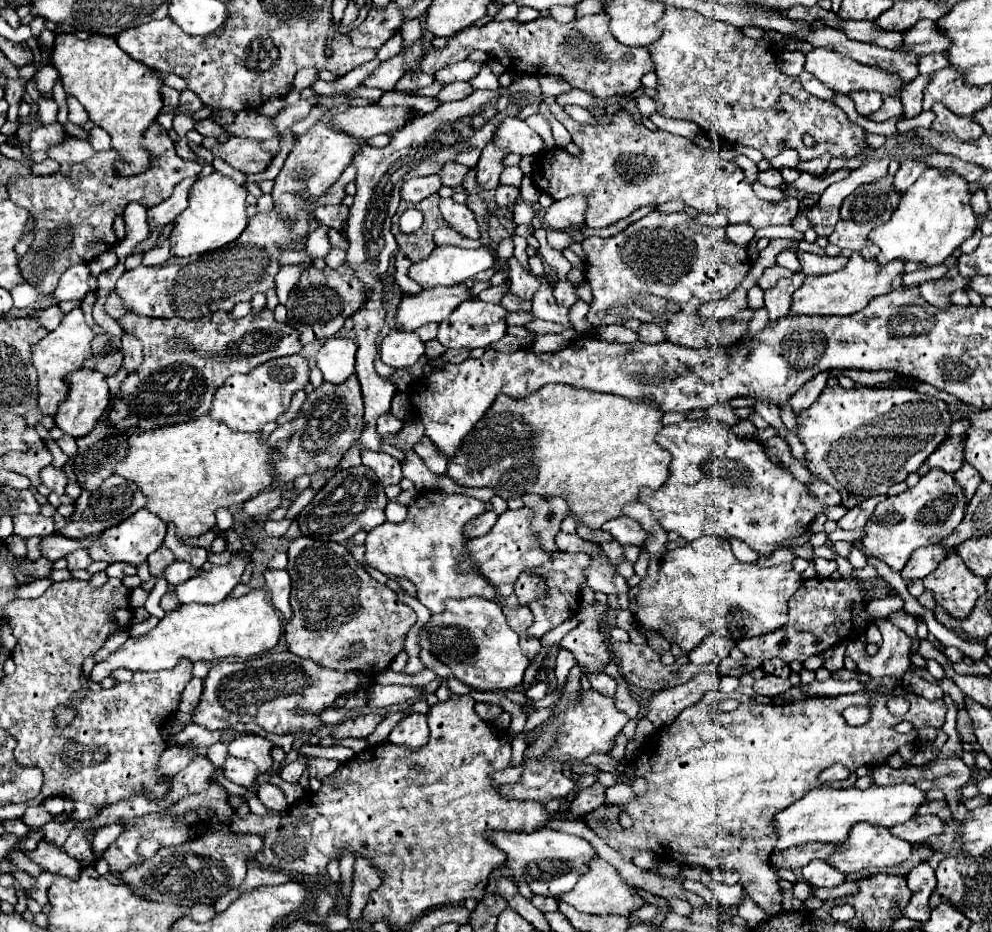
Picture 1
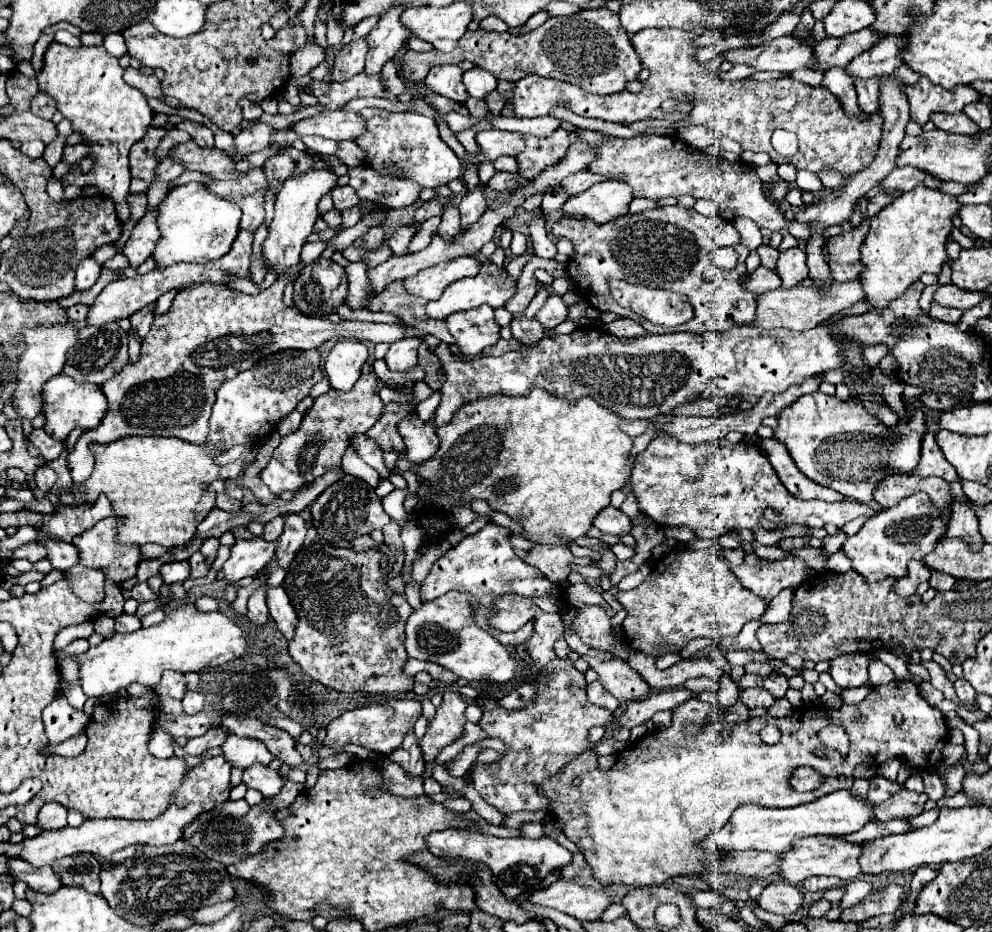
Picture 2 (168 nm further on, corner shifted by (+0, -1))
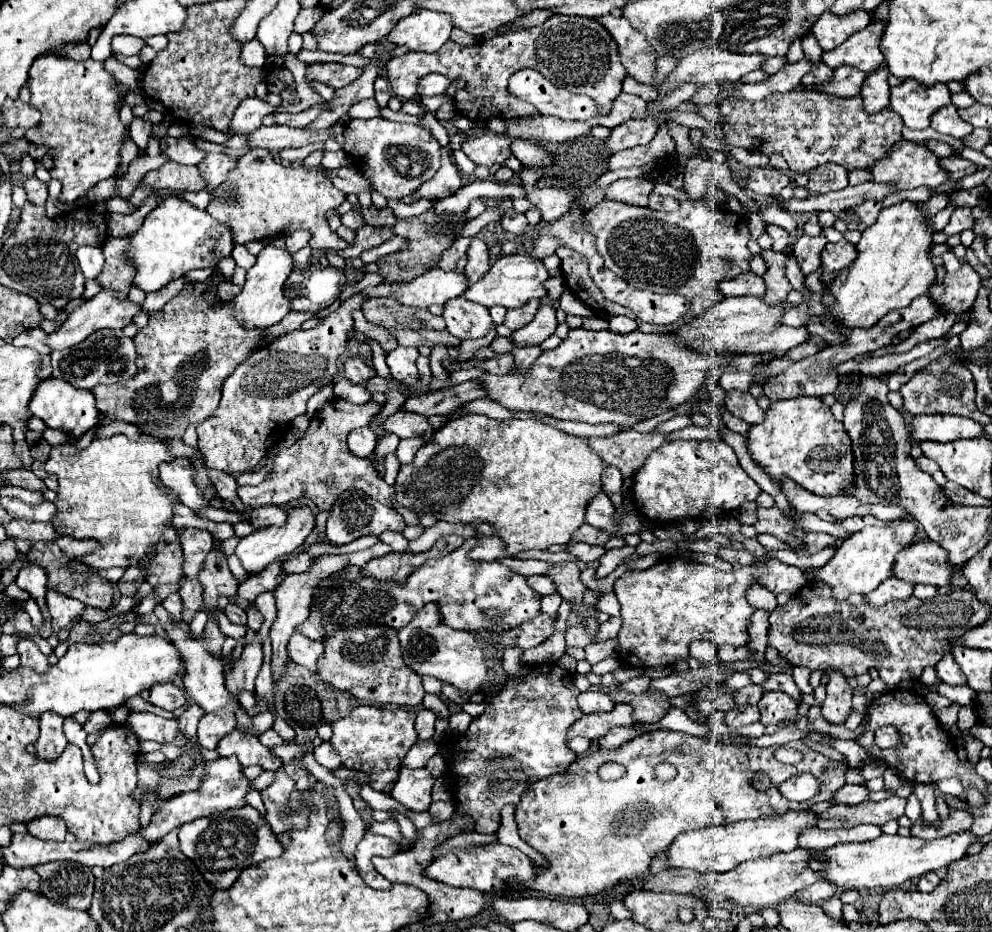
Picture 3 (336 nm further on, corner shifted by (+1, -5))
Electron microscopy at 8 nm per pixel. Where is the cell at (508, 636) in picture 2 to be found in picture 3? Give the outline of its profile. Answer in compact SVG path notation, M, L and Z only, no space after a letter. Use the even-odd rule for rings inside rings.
M475 538L465 540L461 548L453 550L451 554L427 560L421 568L415 568L409 578L399 586L397 582L381 582L371 576L363 576L363 570L359 566L345 566L335 574L339 582L349 584L347 588L331 588L327 590L325 602L313 600L309 620L305 620L295 632L307 636L309 640L325 642L327 632L323 624L333 626L389 626L395 630L401 630L427 602L437 602L441 620L455 628L455 630L487 630L487 628L515 628L517 624L531 620L541 610L541 594L533 592L525 578L509 570L507 566L499 562L473 562L465 558L471 548L475 546ZM501 616L501 620L495 624L493 618Z

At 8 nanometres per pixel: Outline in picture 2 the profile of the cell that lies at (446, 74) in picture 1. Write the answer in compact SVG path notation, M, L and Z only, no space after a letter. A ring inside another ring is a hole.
M436 66L428 72L424 84L434 92L462 104L468 98L466 88L462 84L462 72L464 70L460 66Z

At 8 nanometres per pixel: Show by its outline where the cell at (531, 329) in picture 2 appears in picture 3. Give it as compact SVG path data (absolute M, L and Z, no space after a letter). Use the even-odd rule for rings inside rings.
M527 346L527 348L515 348L513 356L515 356L515 366L519 372L523 372L523 376L531 370L531 366L535 364L535 360L539 358L541 348L539 346Z

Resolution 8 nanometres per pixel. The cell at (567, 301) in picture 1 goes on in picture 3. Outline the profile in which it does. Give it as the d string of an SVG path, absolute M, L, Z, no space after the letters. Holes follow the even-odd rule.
M543 304L543 306L539 306L533 322L521 330L515 330L509 336L509 340L513 346L521 346L521 348L523 348L523 344L541 344L545 338L549 338L555 332L555 328L557 328L555 306Z

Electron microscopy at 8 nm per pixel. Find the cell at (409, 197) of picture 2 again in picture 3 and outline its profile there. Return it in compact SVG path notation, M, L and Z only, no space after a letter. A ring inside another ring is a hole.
M347 166L331 170L331 184L335 184L343 194L359 194L359 190L369 186L369 180L359 172L359 168Z

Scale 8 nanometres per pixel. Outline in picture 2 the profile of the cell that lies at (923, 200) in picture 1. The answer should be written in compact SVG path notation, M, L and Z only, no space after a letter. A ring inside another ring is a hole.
M916 186L902 196L894 198L882 212L872 216L870 230L862 244L862 262L866 270L860 274L866 298L878 308L904 294L924 272L940 274L942 264L948 260L946 242L954 228L952 216L960 212L962 204L956 196L926 186Z

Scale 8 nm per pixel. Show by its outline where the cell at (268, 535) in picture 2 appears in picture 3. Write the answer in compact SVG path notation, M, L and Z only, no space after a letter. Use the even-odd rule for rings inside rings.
M261 506L261 508L253 508L251 512L251 526L255 530L267 526L283 526L285 522L287 522L287 514L279 506Z

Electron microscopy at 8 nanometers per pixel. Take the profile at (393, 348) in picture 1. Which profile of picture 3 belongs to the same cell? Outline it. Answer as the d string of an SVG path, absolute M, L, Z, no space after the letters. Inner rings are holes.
M395 348L387 354L387 366L391 368L391 376L405 386L417 384L417 348Z

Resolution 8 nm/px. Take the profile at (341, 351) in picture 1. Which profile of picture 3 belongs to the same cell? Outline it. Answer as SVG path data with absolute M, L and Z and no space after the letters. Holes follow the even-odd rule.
M349 358L343 366L343 372L345 372L345 378L349 378L353 384L365 384L375 376L375 370L367 366L361 358Z

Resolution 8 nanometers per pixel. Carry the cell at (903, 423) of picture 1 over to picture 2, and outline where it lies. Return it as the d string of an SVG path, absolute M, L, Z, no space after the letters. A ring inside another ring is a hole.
M814 392L800 396L792 406L780 412L774 438L788 446L790 456L804 476L846 498L870 504L874 490L886 476L912 474L920 462L926 418L922 408L906 406L906 414L906 418L898 418L896 426L886 426L872 416L856 396L844 402L836 396Z

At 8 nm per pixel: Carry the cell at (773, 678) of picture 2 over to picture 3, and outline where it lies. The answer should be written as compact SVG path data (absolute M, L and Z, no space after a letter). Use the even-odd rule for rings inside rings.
M765 692L759 700L759 712L761 712L761 724L777 724L785 718L793 718L797 714L797 700L783 692Z

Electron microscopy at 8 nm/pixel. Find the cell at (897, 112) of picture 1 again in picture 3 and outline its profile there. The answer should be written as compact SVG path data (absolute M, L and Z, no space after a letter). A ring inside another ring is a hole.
M823 62L815 64L815 68L811 68L811 72L807 72L807 76L803 76L803 82L801 84L823 84L831 78L831 68L827 68Z

